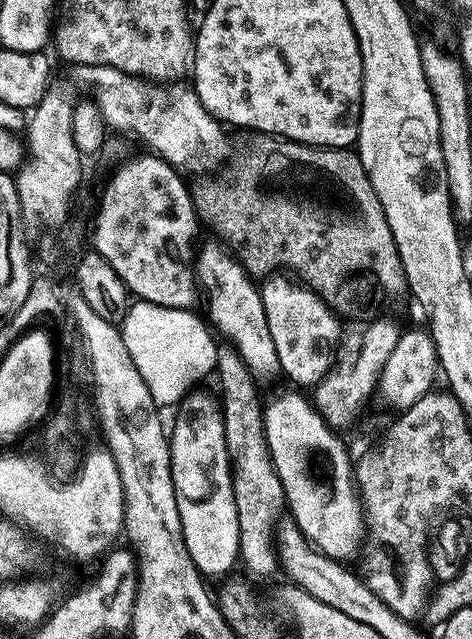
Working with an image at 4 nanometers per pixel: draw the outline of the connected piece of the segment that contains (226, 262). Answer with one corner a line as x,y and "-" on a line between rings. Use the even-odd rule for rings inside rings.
220,242
204,244
201,248
199,245
194,256
194,277
203,299
204,296
208,299
207,323
220,336
228,336
227,343
235,347
236,353
257,377
279,373
278,350
274,350
274,338
270,338
270,326
266,326
260,289
235,255

